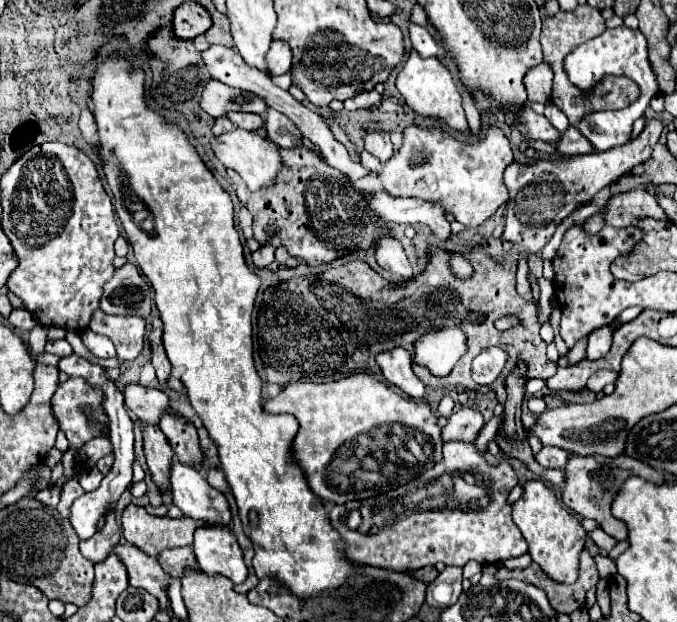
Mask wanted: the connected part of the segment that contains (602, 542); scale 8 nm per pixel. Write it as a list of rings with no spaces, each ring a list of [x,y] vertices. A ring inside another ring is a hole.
[[[597,528],[597,530],[589,532],[589,536],[591,536],[591,540],[593,540],[599,548],[603,548],[603,550],[607,550],[607,552],[617,544],[617,540],[615,540],[615,538],[611,538],[609,534],[605,534],[601,528]]]

